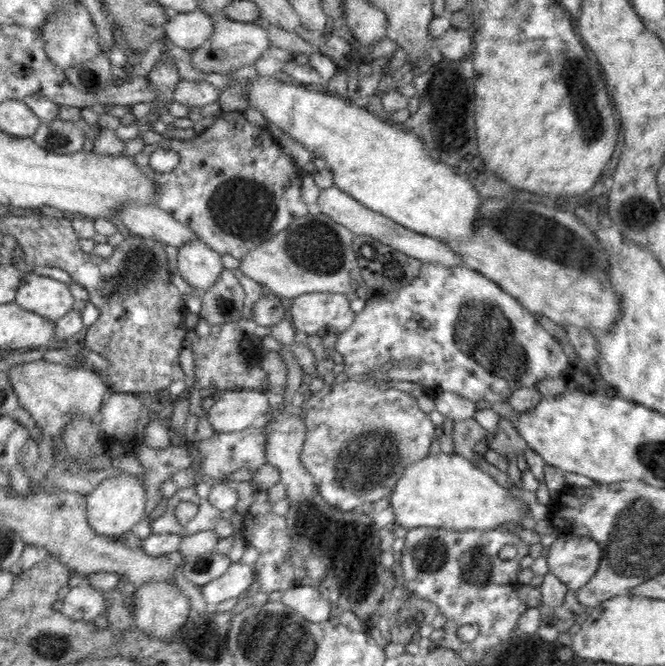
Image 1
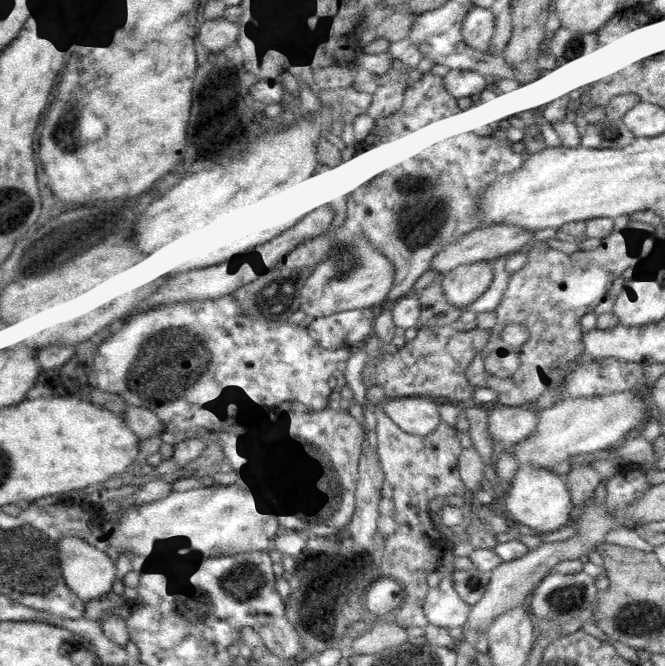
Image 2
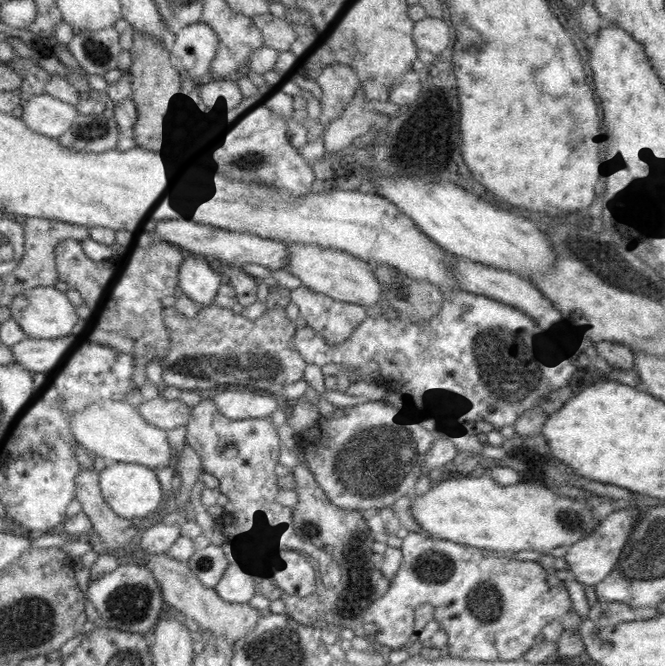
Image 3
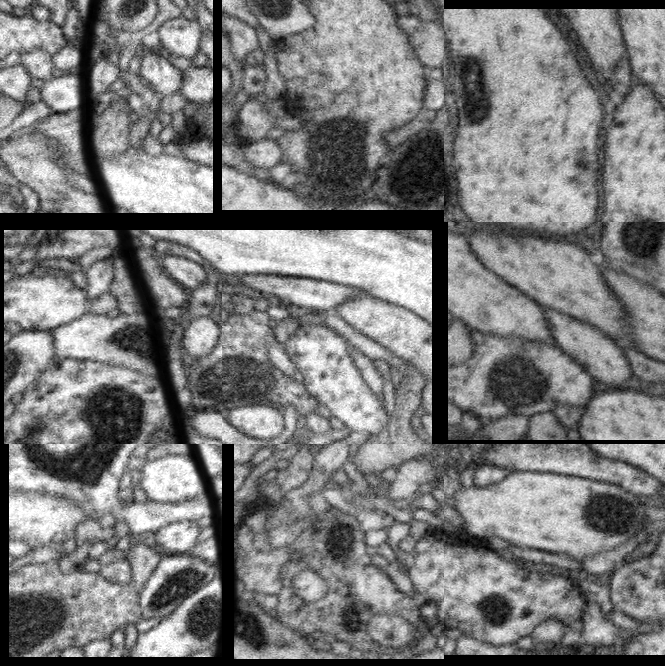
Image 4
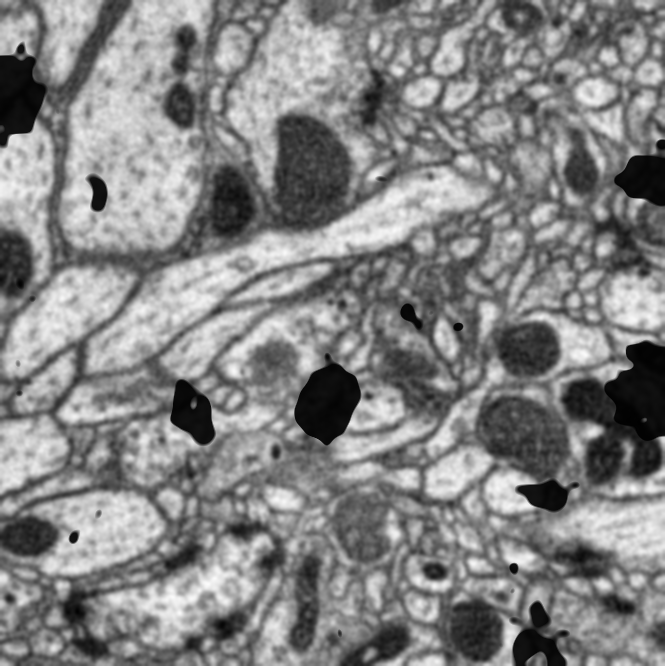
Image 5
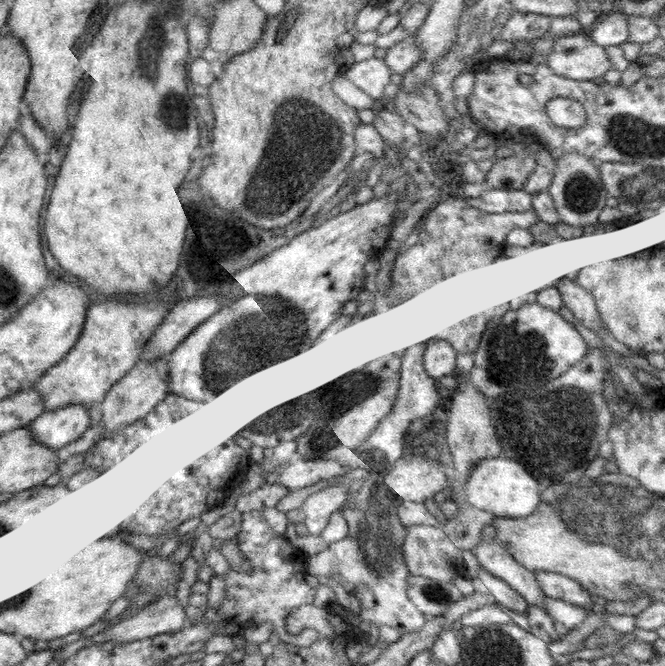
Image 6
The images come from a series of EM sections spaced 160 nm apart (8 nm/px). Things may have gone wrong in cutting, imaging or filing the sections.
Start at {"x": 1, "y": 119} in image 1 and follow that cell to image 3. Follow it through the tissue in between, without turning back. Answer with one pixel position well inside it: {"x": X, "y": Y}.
{"x": 47, "y": 115}

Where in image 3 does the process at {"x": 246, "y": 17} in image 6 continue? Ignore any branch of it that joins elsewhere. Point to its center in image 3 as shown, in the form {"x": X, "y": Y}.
{"x": 432, "y": 34}

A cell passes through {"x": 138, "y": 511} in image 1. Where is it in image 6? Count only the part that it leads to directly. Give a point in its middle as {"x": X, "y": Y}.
{"x": 500, "y": 487}

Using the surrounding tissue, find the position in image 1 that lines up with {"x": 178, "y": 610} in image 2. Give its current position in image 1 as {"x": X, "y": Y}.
{"x": 494, "y": 589}

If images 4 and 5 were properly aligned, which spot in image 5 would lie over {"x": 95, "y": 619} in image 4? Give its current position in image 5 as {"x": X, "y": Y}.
{"x": 591, "y": 632}

